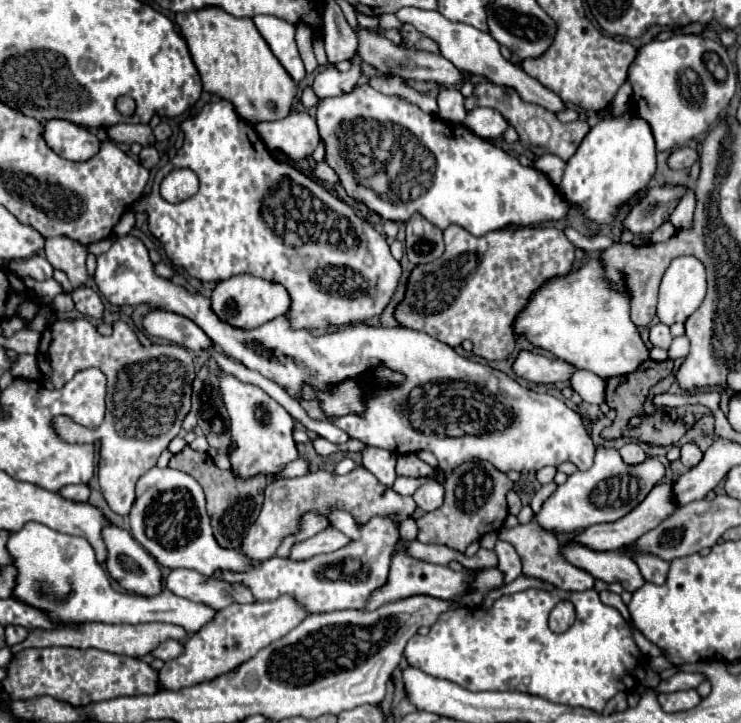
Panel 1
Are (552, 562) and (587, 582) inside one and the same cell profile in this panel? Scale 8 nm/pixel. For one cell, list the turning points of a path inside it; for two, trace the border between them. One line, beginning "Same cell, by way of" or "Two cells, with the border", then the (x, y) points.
Same cell, by way of (570, 571)

